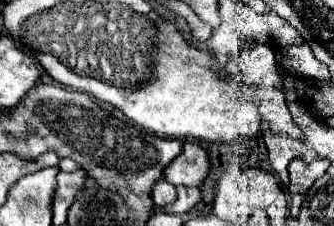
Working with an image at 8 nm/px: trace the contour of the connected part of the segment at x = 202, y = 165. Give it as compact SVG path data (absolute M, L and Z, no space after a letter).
M187 142L183 152L175 158L175 162L167 166L165 180L175 186L183 184L183 186L199 188L205 182L209 170L211 170L209 154L199 144Z

